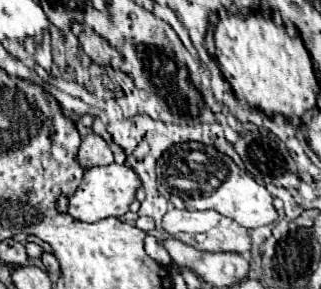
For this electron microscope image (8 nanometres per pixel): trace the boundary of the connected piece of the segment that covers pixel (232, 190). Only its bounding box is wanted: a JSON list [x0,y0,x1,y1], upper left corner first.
[157,141,277,229]

